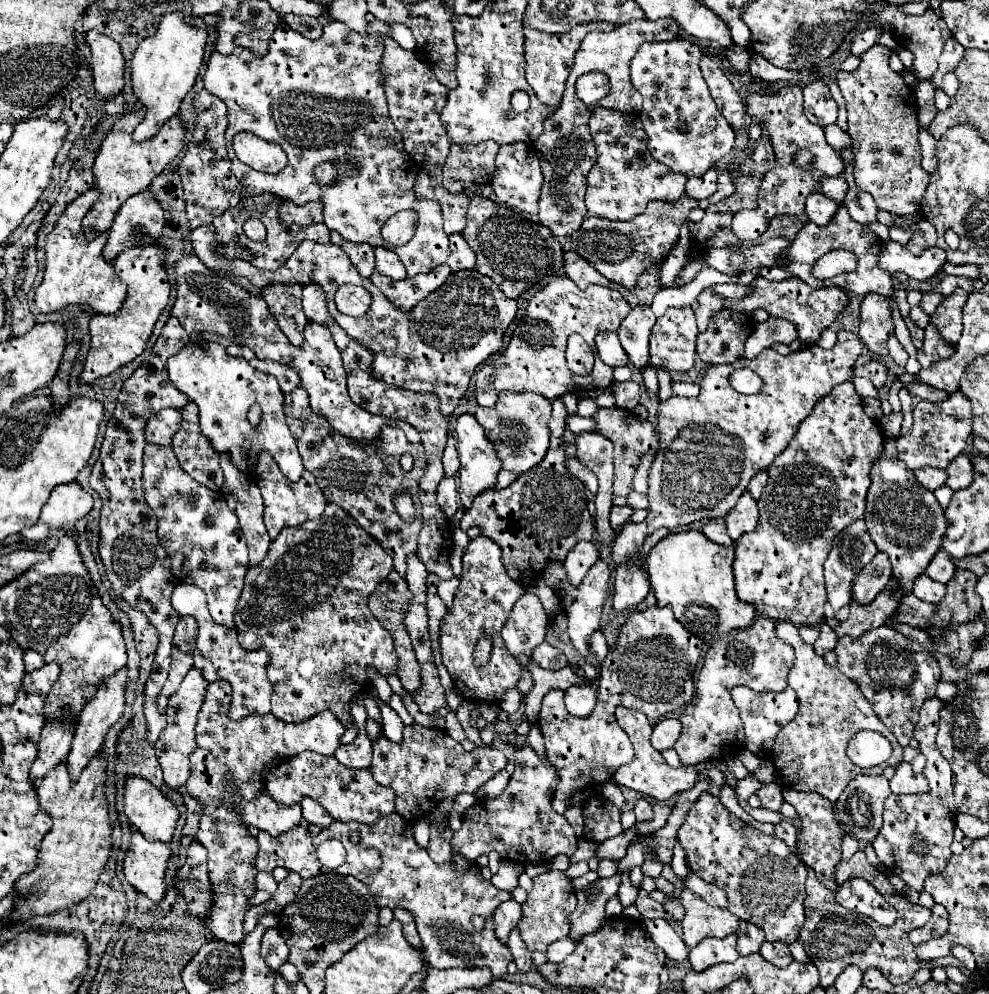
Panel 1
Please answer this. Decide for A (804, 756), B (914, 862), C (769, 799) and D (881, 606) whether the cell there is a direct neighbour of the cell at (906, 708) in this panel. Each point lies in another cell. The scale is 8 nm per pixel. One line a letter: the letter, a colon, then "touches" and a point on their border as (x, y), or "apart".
A: touches (870, 704)
B: touches (918, 714)
C: apart
D: touches (862, 633)

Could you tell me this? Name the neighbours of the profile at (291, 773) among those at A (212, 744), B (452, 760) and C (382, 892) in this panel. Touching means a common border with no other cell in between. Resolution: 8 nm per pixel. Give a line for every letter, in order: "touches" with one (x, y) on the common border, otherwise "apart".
A: touches (290, 757)
B: touches (386, 786)
C: touches (378, 819)

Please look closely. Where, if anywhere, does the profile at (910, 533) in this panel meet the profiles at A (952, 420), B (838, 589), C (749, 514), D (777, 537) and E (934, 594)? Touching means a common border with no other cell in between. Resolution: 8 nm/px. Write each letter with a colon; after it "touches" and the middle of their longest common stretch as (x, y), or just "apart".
A: touches (905, 464)
B: touches (870, 535)
C: apart
D: touches (869, 484)
E: touches (915, 580)

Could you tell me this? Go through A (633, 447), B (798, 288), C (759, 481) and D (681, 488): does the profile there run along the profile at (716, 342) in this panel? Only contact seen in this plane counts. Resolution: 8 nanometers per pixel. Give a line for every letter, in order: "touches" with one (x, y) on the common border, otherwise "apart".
A: apart
B: touches (736, 311)
C: apart
D: touches (727, 363)

